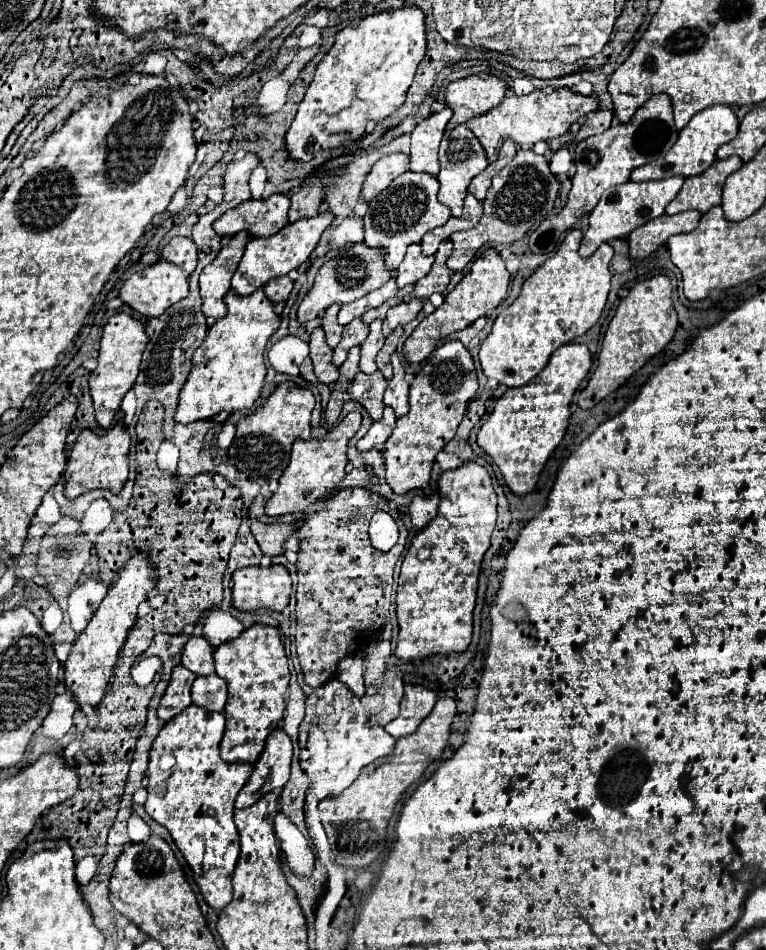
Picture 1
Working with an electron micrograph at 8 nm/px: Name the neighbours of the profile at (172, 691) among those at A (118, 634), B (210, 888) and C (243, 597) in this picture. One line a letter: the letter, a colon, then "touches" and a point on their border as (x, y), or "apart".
A: apart
B: touches (177, 714)
C: apart

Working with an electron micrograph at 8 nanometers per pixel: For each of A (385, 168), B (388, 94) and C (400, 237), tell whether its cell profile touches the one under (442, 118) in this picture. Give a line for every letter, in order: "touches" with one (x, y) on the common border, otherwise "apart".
A: touches (409, 162)
B: apart
C: touches (423, 172)

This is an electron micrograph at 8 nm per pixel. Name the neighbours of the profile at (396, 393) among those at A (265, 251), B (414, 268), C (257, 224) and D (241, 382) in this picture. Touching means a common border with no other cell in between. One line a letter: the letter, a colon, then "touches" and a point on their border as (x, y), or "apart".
A: apart
B: apart
C: apart
D: apart

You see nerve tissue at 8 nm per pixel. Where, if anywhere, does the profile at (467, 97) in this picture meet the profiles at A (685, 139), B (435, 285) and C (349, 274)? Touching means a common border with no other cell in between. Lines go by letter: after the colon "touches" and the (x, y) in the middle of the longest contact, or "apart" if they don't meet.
A: apart
B: apart
C: apart

